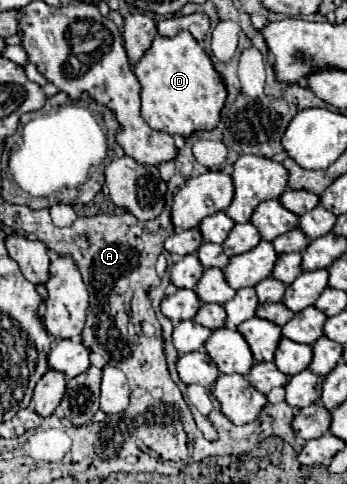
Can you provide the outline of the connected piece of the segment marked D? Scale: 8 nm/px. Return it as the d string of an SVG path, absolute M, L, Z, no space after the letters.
M178 32L172 38L156 36L144 56L132 66L142 84L142 118L168 134L190 136L194 130L212 130L220 120L226 90L216 70L190 32Z

